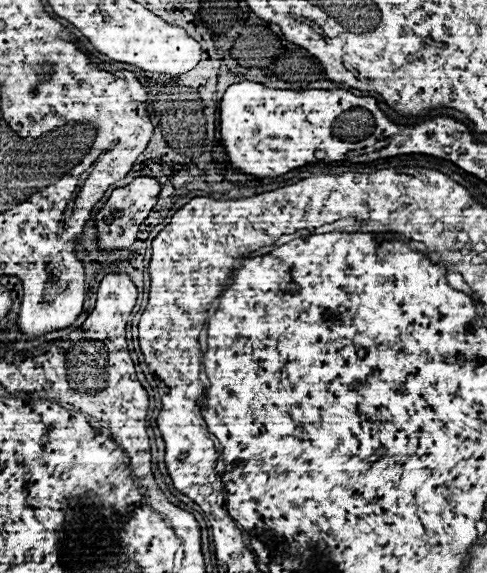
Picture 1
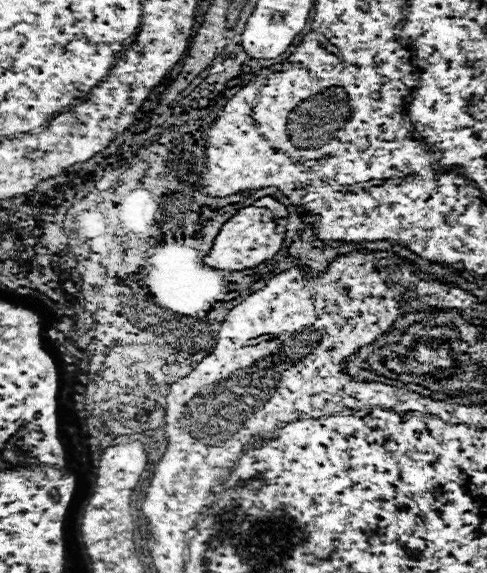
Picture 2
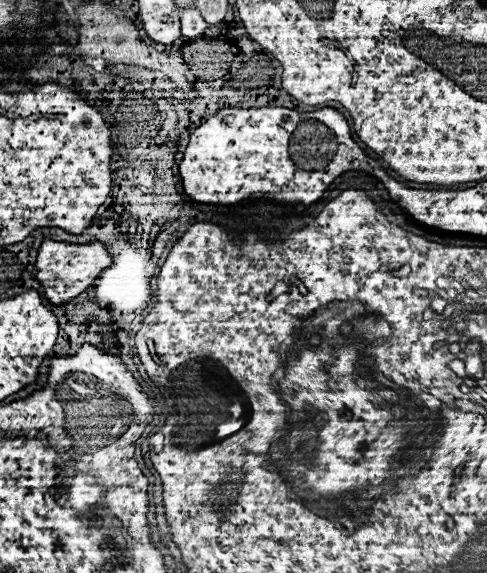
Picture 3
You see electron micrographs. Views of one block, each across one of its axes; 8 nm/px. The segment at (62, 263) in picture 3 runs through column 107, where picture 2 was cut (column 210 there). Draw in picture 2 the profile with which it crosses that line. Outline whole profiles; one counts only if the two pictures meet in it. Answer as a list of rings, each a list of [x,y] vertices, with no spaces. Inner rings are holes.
[[[264,196],[256,200],[252,206],[242,208],[222,226],[222,230],[214,238],[208,256],[202,260],[204,266],[216,270],[246,270],[268,262],[270,258],[274,258],[274,254],[280,250],[284,242],[286,216],[288,216],[286,206],[282,206],[278,200],[270,196]]]

